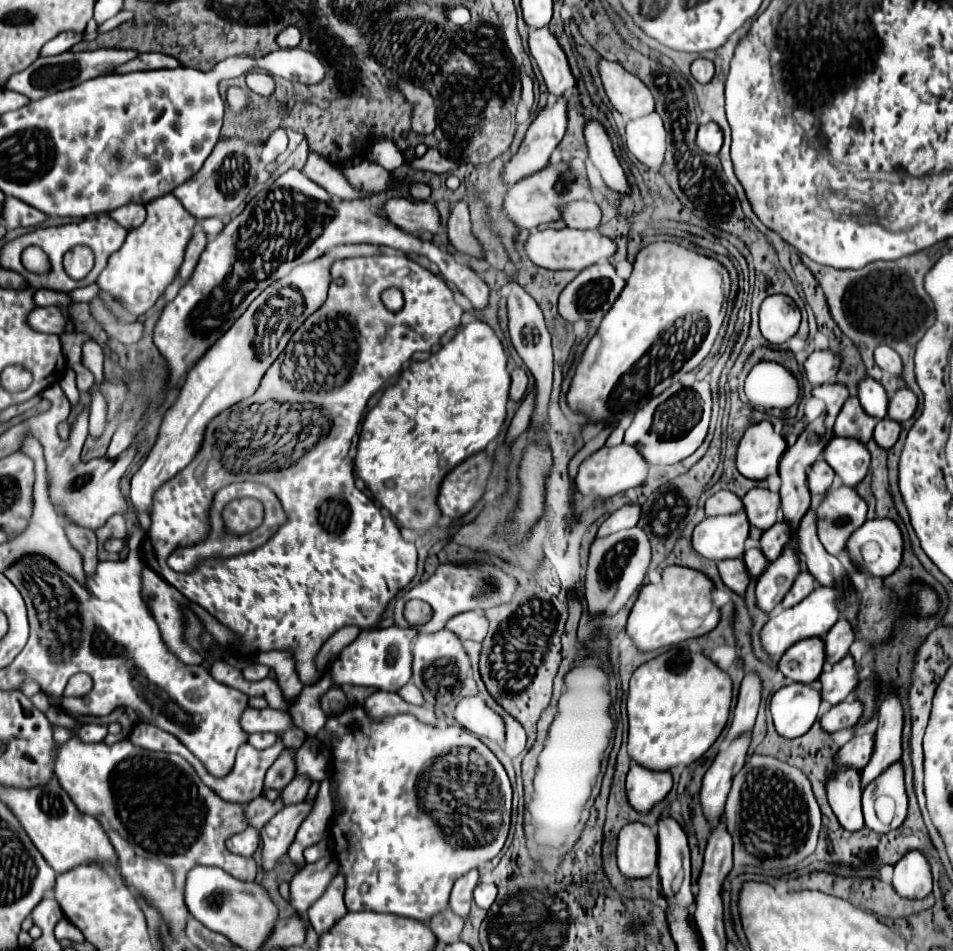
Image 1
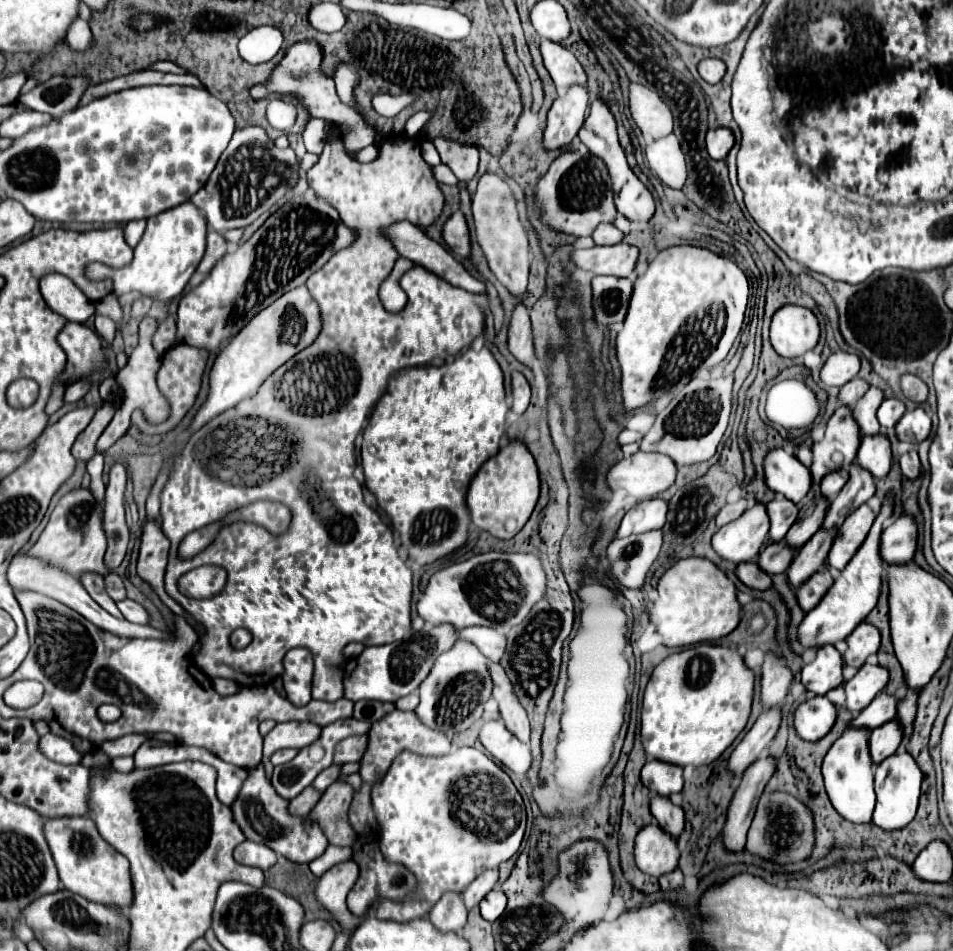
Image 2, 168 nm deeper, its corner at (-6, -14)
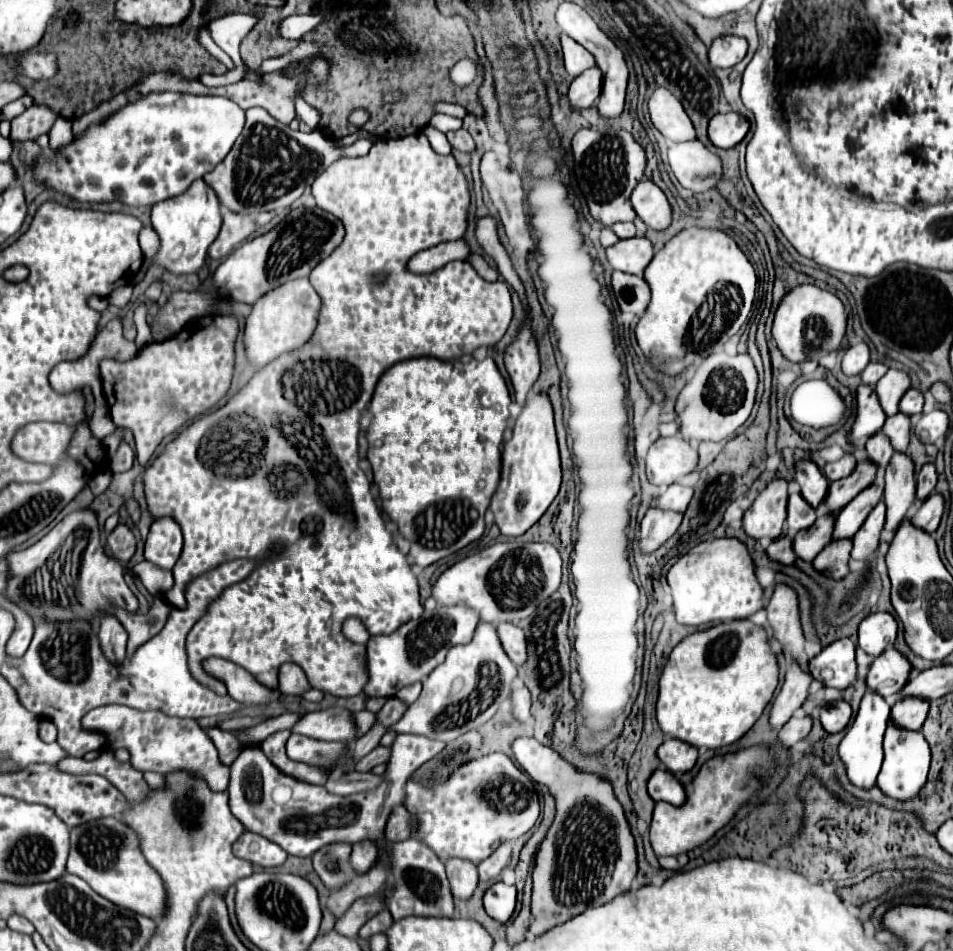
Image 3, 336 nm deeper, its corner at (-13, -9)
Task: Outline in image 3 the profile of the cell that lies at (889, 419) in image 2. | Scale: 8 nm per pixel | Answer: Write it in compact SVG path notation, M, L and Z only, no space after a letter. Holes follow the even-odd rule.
M910 388L900 400L900 412L906 414L906 416L920 414L922 406L924 406L924 396L922 396L922 392L918 392L914 388Z

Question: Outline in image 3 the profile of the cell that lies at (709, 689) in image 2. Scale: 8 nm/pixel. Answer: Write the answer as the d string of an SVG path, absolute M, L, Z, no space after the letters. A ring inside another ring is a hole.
M736 620L712 626L704 632L690 634L670 654L662 676L656 702L656 720L666 738L676 738L694 748L716 750L740 740L760 718L778 684L776 656L770 652L766 632L750 620Z

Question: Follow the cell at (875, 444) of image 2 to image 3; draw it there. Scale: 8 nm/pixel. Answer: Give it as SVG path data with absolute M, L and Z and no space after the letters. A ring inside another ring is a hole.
M900 412L886 418L886 422L882 426L882 434L886 434L886 438L890 438L894 452L906 452L908 440L910 440L910 418Z

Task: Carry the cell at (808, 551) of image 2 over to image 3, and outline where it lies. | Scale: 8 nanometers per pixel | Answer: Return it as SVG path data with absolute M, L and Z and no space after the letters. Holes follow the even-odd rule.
M882 484L862 490L852 502L848 502L846 508L838 512L834 520L832 542L852 538L858 532L858 526L862 526L862 522L870 514L870 510L880 502L880 498L882 498Z

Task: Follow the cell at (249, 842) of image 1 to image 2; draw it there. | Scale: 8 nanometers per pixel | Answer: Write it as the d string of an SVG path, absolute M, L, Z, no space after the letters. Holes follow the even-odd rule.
M243 841L235 847L235 859L243 865L251 865L251 867L259 867L259 869L269 869L275 865L277 855L275 851L271 851L269 847L255 843L255 841Z

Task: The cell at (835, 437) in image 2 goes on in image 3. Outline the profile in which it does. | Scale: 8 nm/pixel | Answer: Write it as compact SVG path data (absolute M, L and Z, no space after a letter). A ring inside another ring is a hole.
M860 384L856 390L856 418L852 428L848 430L848 442L858 444L864 436L874 436L882 428L884 420L886 416L878 404L874 390L870 386Z

